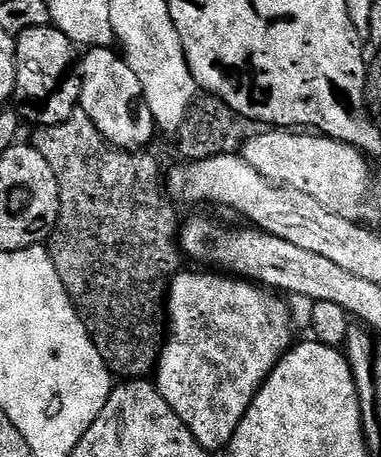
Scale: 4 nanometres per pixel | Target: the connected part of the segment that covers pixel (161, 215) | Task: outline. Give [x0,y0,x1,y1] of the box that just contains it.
[31,112,183,380]

